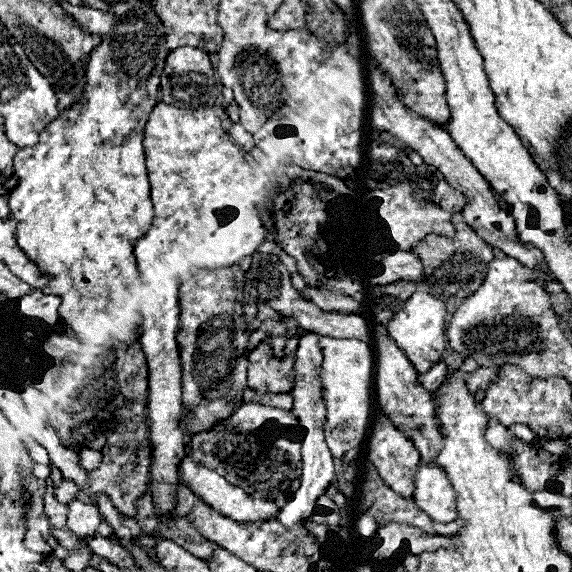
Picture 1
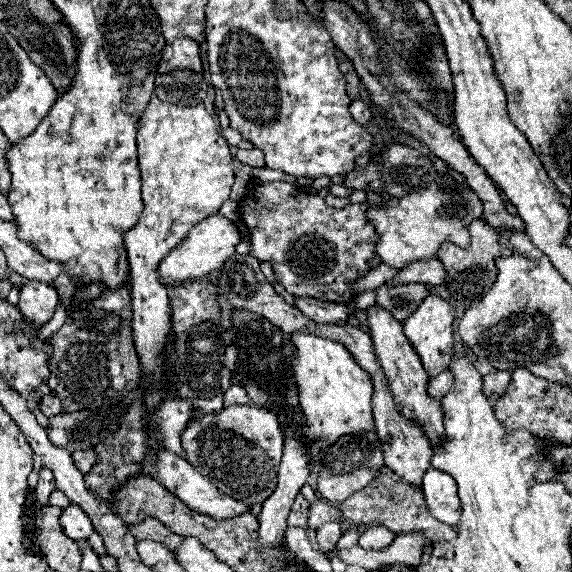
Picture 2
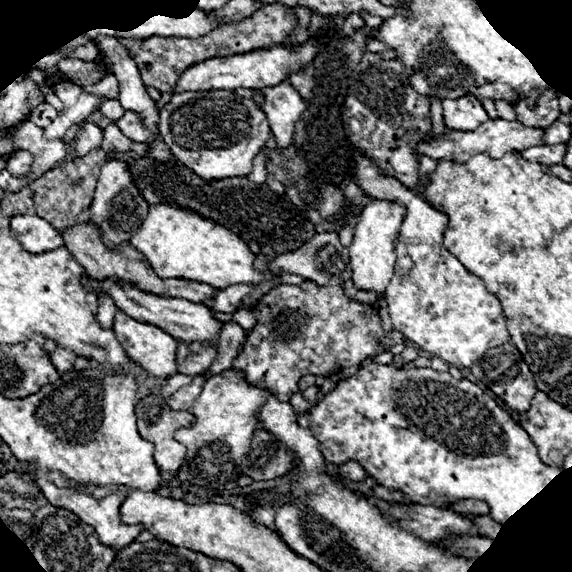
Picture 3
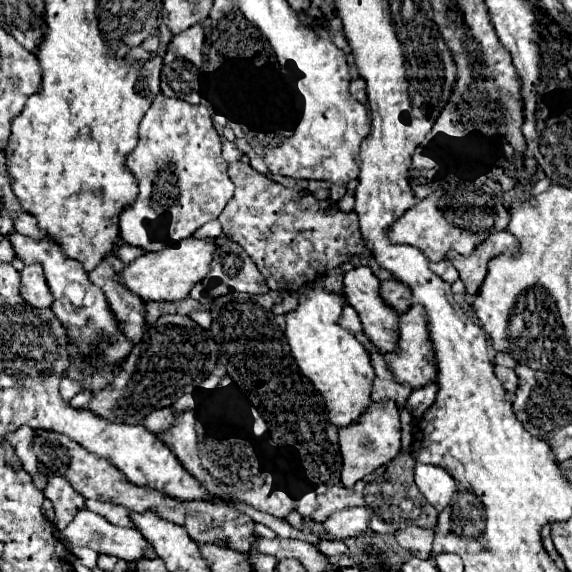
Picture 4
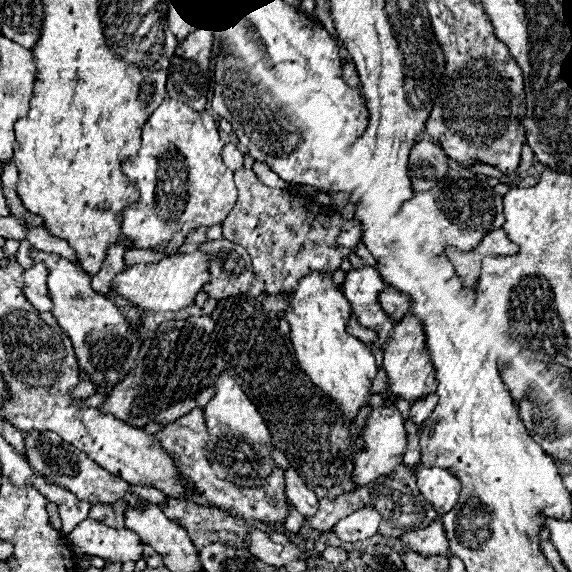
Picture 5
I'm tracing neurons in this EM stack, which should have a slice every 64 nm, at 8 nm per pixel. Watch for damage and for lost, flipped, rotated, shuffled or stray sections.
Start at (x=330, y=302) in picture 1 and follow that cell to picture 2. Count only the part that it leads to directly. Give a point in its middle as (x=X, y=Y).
(x=327, y=313)

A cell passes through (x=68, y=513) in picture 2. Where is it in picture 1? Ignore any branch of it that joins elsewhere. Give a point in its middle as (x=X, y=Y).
(x=84, y=519)

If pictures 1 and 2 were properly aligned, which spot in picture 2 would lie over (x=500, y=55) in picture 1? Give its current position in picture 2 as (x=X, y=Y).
(x=508, y=59)

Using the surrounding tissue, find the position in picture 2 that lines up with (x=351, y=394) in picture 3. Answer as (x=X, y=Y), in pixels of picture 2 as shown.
(x=310, y=162)

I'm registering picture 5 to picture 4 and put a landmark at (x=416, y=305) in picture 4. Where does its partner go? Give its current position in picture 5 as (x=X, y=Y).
(x=421, y=311)

